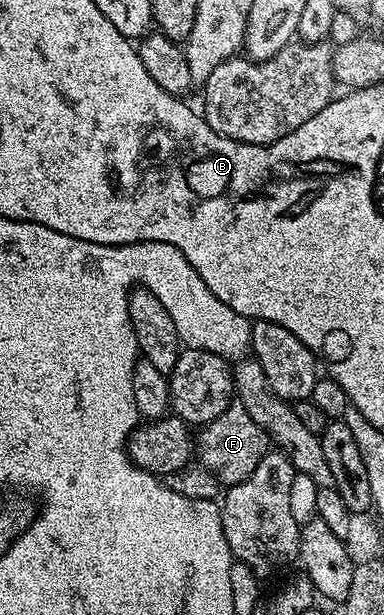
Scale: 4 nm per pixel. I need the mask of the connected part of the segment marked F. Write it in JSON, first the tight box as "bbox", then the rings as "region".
{"bbox":[196,401,271,485],"region":[[[232,401],[216,421],[205,424],[202,431],[196,435],[196,459],[202,466],[207,467],[219,484],[231,485],[244,481],[256,469],[261,459],[271,450],[270,436],[248,417],[248,409],[237,401]]]}

